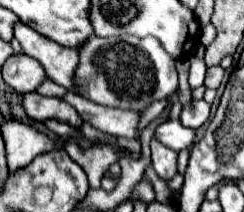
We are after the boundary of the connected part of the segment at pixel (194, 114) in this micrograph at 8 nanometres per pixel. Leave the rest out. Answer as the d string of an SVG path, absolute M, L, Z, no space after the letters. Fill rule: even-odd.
M192 100L182 108L180 122L188 128L200 128L210 118L210 104L206 100Z

